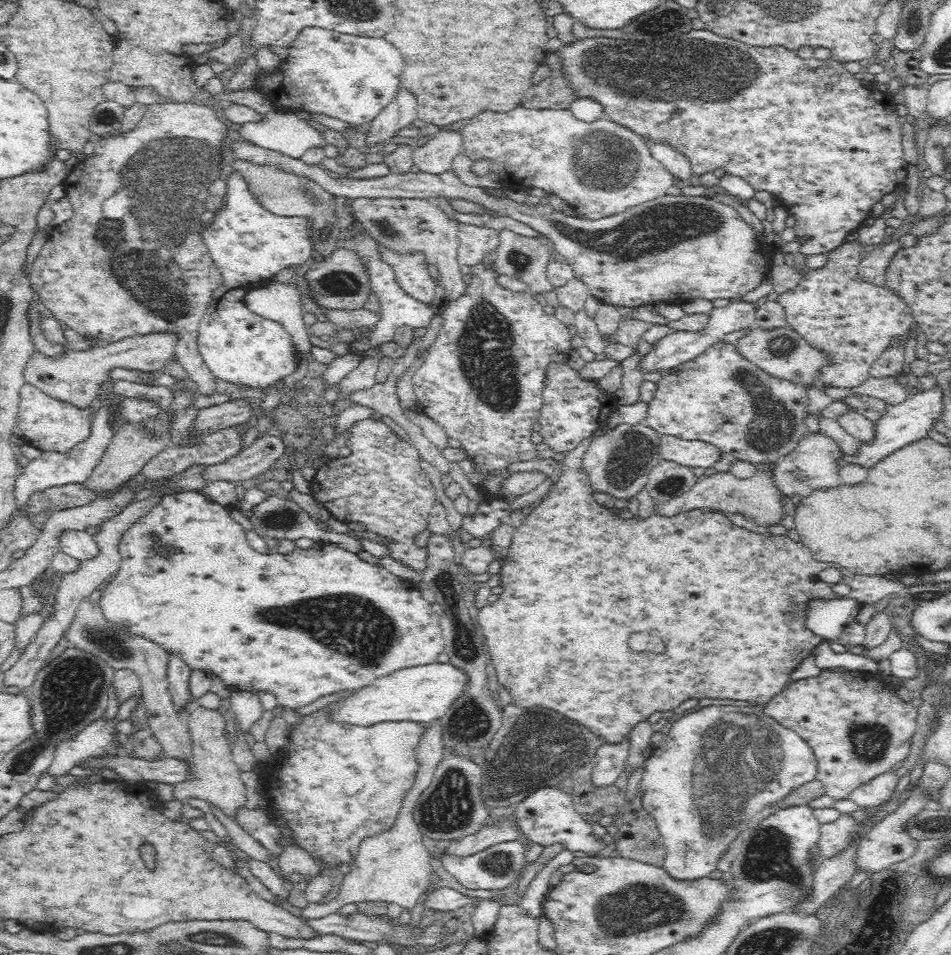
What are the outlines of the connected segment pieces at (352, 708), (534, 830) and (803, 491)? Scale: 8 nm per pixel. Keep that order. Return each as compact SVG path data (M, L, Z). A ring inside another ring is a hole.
M438 660L418 666L396 668L394 672L384 676L376 676L370 684L366 684L358 692L351 693L344 702L334 706L333 718L358 726L368 726L378 720L428 723L428 720L440 718L448 706L452 707L454 700L465 691L467 682L468 677L460 668L456 668L452 663L441 664Z
M540 788L526 796L522 802L514 804L510 810L515 816L520 832L529 841L533 841L543 847L553 844L562 844L568 850L580 851L584 854L598 854L606 845L602 840L594 838L591 827L585 821L582 809L572 806L572 797L556 788Z
M810 433L802 436L796 444L797 448L786 452L778 462L774 462L772 480L783 496L798 494L805 497L814 490L826 489L840 485L838 464L842 458L836 443L822 433Z

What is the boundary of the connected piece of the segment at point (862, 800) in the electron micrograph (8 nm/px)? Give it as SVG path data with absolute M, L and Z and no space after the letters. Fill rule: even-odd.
M893 772L878 774L872 779L848 794L848 798L852 798L860 808L878 808L880 805L888 803L894 796L892 794L899 782L899 776Z

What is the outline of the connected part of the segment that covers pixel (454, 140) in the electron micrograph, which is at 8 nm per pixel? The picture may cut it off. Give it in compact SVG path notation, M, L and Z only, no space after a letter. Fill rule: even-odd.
M440 131L420 147L412 147L413 170L430 174L450 171L453 159L462 153L462 137L454 131Z

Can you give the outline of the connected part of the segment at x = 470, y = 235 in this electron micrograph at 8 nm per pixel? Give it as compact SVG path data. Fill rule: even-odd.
M456 220L458 248L456 259L463 266L475 267L487 260L498 246L498 231L495 228L480 228Z

